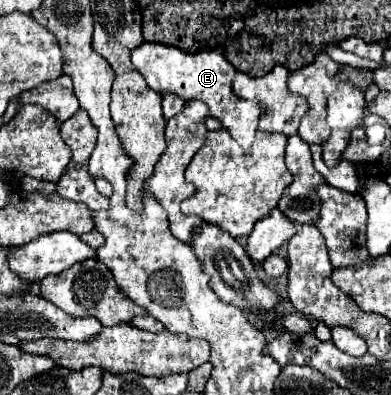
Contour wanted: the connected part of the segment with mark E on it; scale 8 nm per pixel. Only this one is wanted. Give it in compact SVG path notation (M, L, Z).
M142 43L132 51L132 63L146 79L148 87L158 93L176 93L184 101L200 99L210 107L212 117L216 117L222 127L242 145L248 147L254 141L254 131L260 119L260 107L246 99L240 99L232 93L232 77L236 69L224 59L220 51L200 51L200 53L184 53L182 49L172 49L170 45Z

